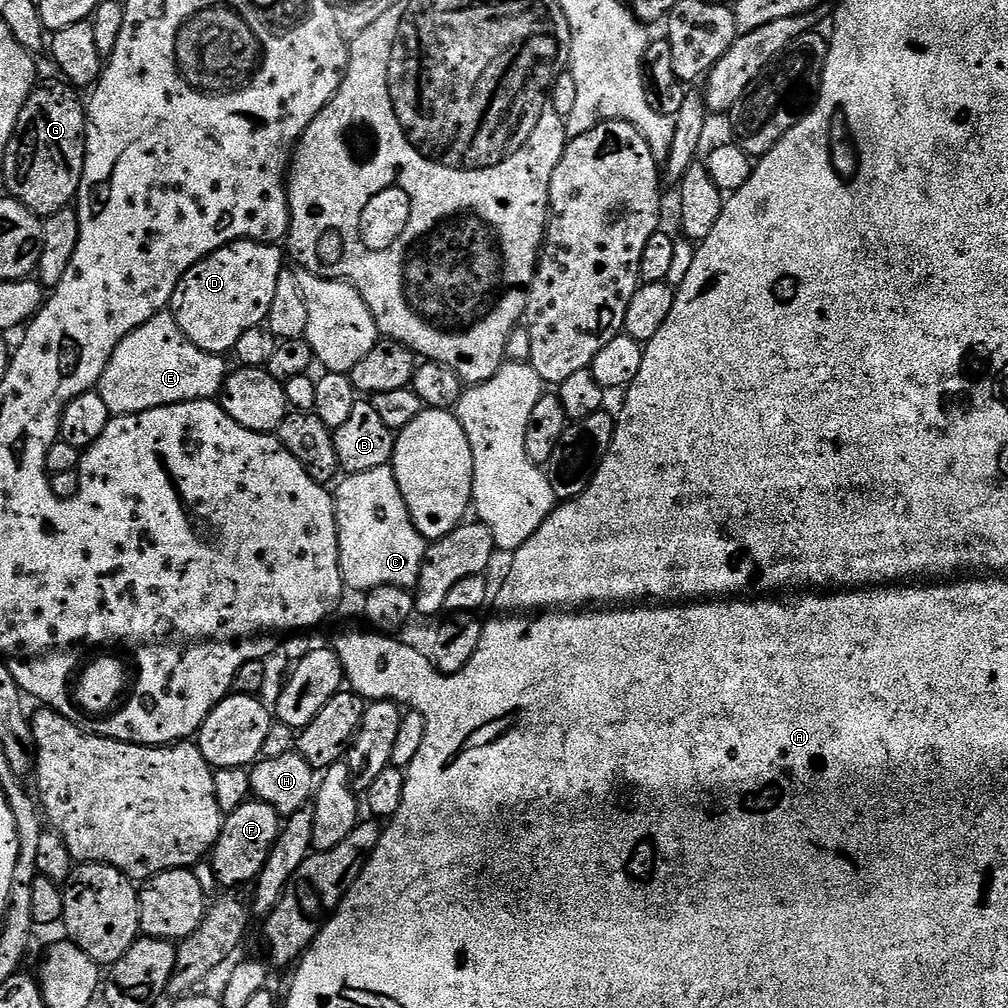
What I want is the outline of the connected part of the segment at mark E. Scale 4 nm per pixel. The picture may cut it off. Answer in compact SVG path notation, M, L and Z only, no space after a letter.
M165 310L157 312L154 318L135 328L129 336L122 338L122 342L116 345L113 356L99 380L98 391L102 402L106 402L113 417L138 414L191 400L210 400L219 397L220 389L228 379L230 368L229 365L224 365L224 360L223 355L194 346L194 342L190 342L186 334L182 334L178 322L174 322L171 311Z

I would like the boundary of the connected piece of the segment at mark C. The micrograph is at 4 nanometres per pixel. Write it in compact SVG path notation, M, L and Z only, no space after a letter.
M391 467L353 472L343 479L335 485L334 499L340 573L345 585L361 594L382 586L415 589L420 567L424 564L426 541L422 534L418 534L406 510L402 490L398 490L398 482Z

